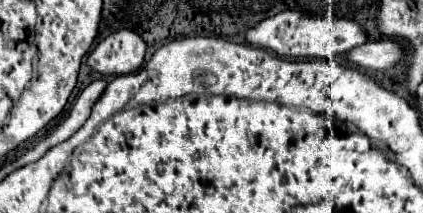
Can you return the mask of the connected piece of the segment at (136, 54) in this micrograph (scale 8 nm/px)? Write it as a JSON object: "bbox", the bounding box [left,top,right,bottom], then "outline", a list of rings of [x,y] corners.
{"bbox":[87,32,147,76],"outline":[[[115,32],[97,44],[87,64],[103,76],[131,74],[143,64],[145,50],[147,44],[135,32]]]}

